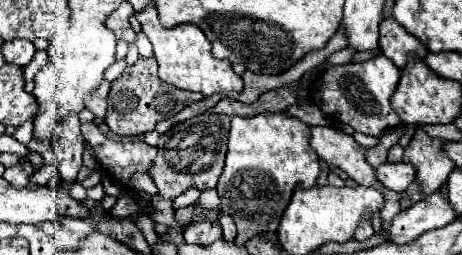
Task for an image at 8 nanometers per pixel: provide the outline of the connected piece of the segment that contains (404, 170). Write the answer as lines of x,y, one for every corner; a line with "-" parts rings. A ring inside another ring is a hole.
397,162
397,164
383,164
377,168
377,178
379,182
395,192
403,192
407,190
409,184
415,182
415,174
413,174
413,166
405,164
405,162

